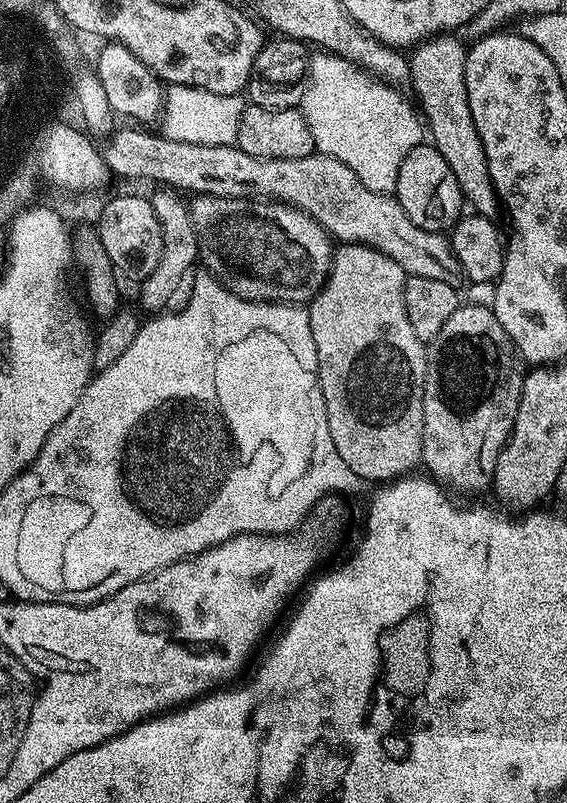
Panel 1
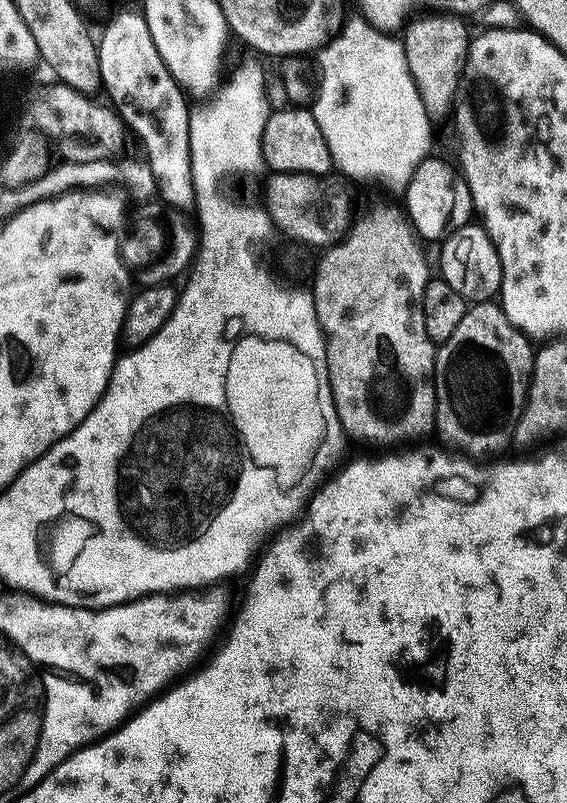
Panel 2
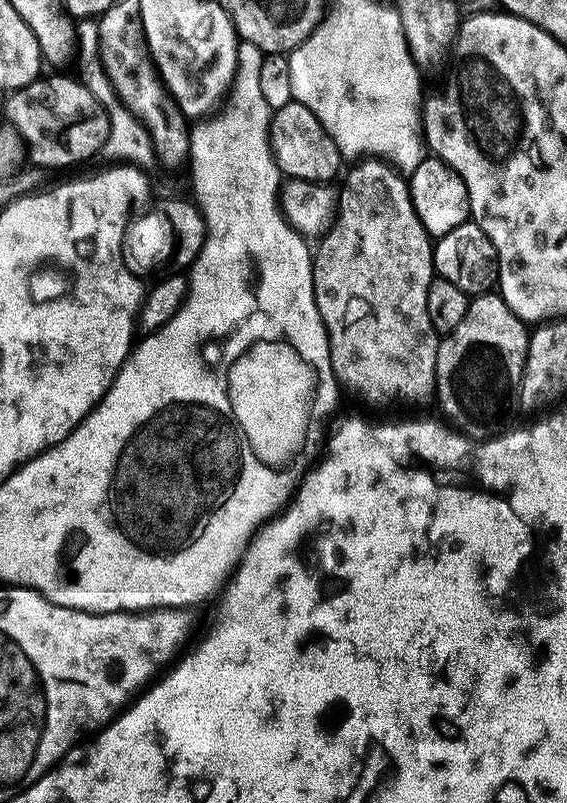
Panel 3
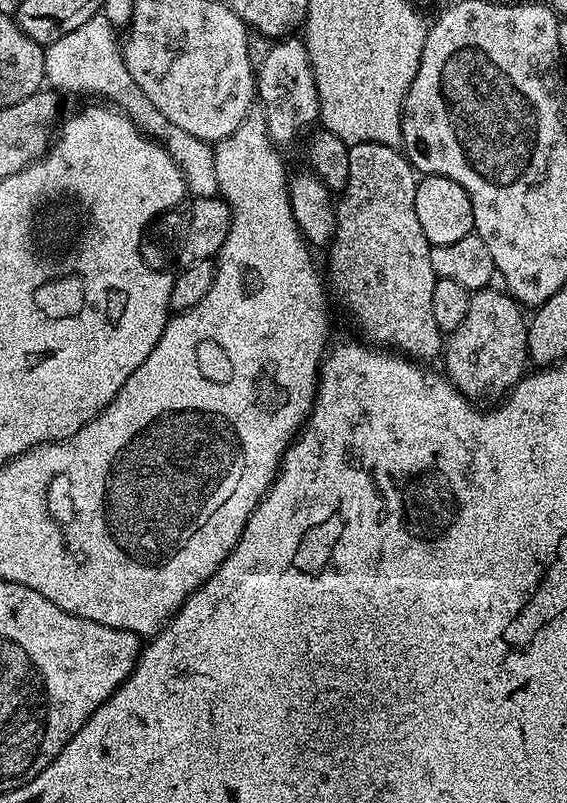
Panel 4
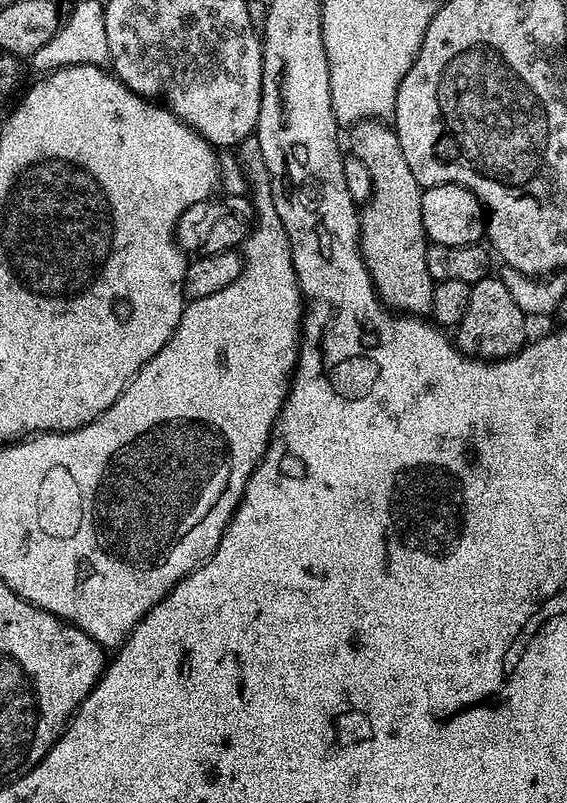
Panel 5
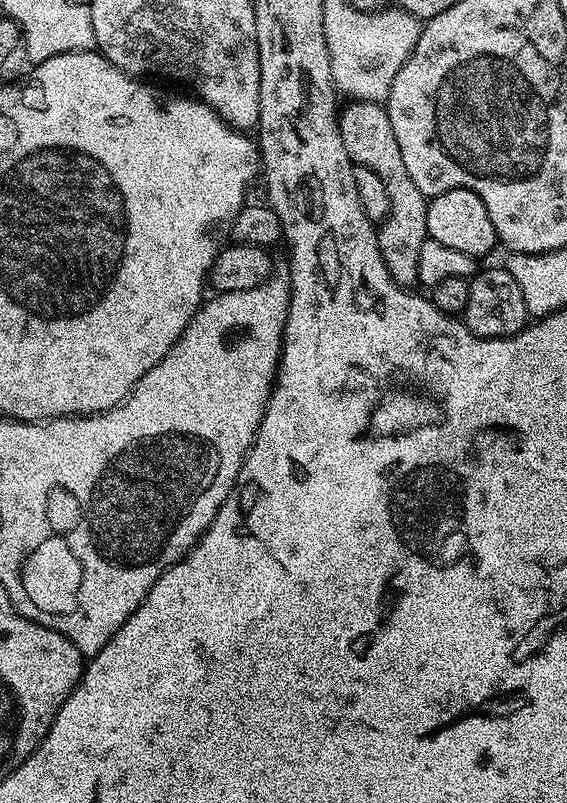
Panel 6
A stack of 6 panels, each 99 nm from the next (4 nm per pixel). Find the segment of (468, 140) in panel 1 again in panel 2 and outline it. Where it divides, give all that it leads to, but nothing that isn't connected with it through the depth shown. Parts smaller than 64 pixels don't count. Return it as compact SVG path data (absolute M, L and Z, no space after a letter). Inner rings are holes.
M426 14L422 20L409 23L402 34L402 43L414 86L426 106L429 117L439 122L453 111L462 87L464 67L468 61L470 31L456 14Z

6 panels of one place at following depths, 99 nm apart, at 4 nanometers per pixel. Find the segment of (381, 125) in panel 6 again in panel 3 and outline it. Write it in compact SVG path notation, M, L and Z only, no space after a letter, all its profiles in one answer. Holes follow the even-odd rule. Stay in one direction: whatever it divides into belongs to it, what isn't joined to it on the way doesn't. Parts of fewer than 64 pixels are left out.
M364 158L342 176L344 185L338 191L338 203L332 227L324 233L315 245L312 258L312 277L314 278L314 298L318 306L318 314L326 326L328 345L330 346L330 362L337 381L356 392L361 392L368 400L392 400L397 396L400 400L424 400L431 397L436 390L436 355L441 337L430 322L430 310L426 310L426 294L434 279L434 240L422 226L418 214L412 205L412 195L408 189L408 180L397 172L391 164L379 158Z

